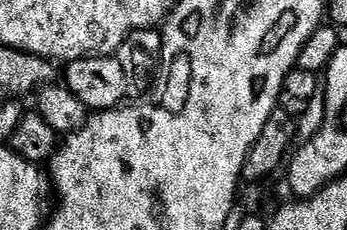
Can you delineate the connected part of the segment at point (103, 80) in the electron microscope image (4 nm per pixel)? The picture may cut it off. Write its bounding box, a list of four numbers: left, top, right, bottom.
[65,42,153,112]

